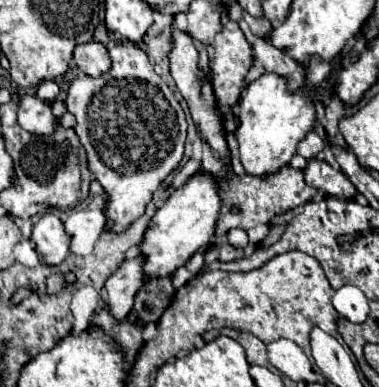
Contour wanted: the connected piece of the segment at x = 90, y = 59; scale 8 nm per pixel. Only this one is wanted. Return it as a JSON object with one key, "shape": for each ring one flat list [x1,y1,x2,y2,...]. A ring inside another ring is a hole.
{"shape":[[97,41,77,45,73,59,75,59,77,67,91,77,99,77,111,69,111,57,109,57,105,45,97,43]]}

